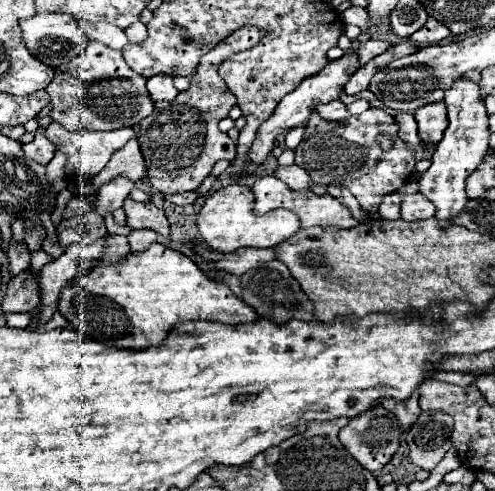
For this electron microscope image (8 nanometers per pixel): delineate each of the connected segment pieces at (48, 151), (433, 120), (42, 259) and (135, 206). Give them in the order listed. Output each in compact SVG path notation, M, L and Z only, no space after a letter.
M36 130L36 138L30 144L22 144L22 150L40 164L48 164L54 158L54 144L44 138L44 130Z
M434 102L418 108L414 112L418 122L418 136L426 144L438 144L446 130L446 106L444 102Z
M36 252L36 254L32 254L32 264L30 264L30 272L32 272L32 276L34 276L34 280L38 280L40 276L38 276L38 272L40 272L40 268L44 266L44 264L48 264L52 258L46 254L46 252Z
M130 198L124 200L124 210L128 216L128 226L138 230L138 228L148 228L164 238L170 238L170 224L166 220L164 210L160 210L154 202L134 202Z

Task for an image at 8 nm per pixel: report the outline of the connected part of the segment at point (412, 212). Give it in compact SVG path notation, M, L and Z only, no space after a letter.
M420 192L402 200L402 218L404 220L424 220L424 218L432 218L432 216L434 216L434 204Z

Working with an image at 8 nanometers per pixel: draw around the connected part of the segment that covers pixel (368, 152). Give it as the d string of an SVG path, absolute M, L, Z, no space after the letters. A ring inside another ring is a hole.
M368 108L360 116L350 116L344 122L328 122L314 114L308 120L302 142L296 148L296 164L302 166L316 184L322 186L346 186L360 202L366 212L376 212L382 196L396 192L414 172L414 164L422 158L430 158L434 146L424 146L426 150L414 152L404 146L398 138L398 124L390 122L392 116L380 108ZM378 136L392 136L392 148L382 150Z

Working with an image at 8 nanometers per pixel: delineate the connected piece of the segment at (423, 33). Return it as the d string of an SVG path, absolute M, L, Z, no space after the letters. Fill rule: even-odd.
M428 18L428 22L418 32L414 32L410 36L410 40L416 40L420 44L438 44L440 40L444 40L448 36L450 36L450 30L444 24L436 22L434 18Z

